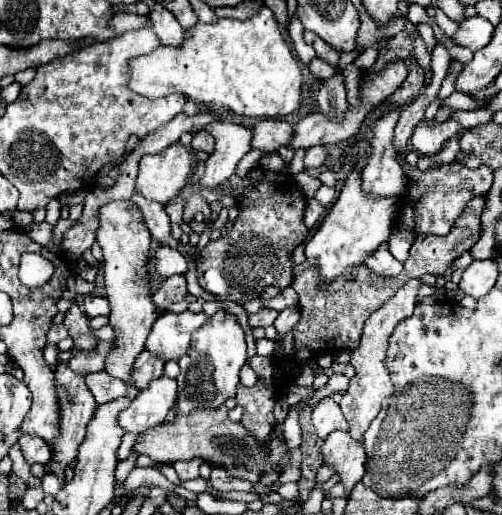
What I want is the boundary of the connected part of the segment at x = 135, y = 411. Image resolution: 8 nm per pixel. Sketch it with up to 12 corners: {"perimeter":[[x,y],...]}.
{"perimeter":[[165,375],[139,391],[119,415],[129,433],[165,421],[177,403],[177,381]]}

